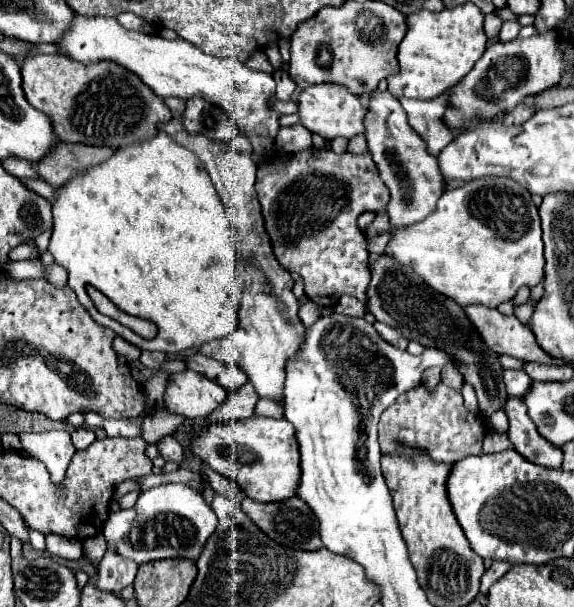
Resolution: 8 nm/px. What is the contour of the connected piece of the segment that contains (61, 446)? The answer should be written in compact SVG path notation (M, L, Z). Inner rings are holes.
M44 431L44 433L16 433L20 437L22 449L30 453L36 459L40 459L50 475L54 483L60 483L66 475L68 463L72 461L72 457L76 453L72 439L68 431Z

